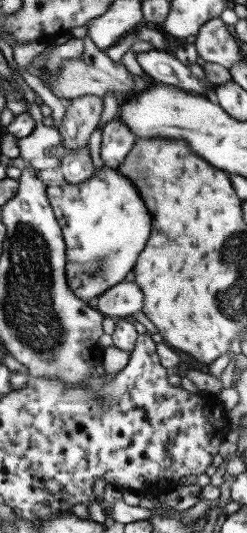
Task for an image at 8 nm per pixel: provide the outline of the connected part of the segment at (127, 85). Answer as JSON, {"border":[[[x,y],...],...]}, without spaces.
{"border":[[[88,36],[82,37],[84,41],[84,52],[80,58],[74,60],[65,60],[59,75],[51,75],[49,77],[49,88],[57,96],[64,101],[75,99],[84,95],[96,95],[103,99],[105,93],[113,91],[115,93],[119,105],[121,105],[126,97],[135,91],[133,90],[133,75],[127,71],[121,61],[115,62],[107,56],[107,53],[97,49],[93,40]]]}

